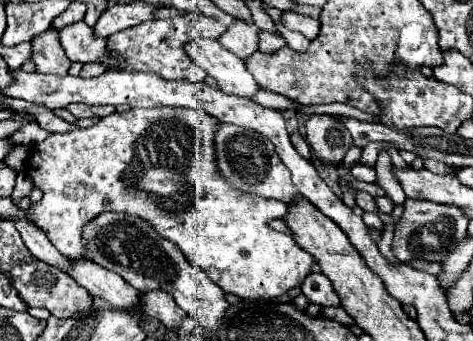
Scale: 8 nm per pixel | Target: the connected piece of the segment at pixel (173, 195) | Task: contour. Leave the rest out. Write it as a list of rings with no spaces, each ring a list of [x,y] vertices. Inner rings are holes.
[[[154,107],[128,109],[102,117],[96,125],[74,129],[70,133],[52,133],[42,143],[30,149],[26,173],[34,185],[42,189],[44,197],[26,209],[26,217],[34,221],[62,255],[70,259],[84,259],[82,227],[104,211],[122,211],[146,219],[162,237],[176,243],[186,257],[196,263],[208,277],[226,293],[242,299],[274,299],[286,295],[292,287],[302,285],[312,269],[314,257],[300,249],[288,233],[278,233],[266,223],[282,217],[288,205],[258,195],[246,195],[222,179],[214,159],[214,135],[222,123],[206,111],[190,111],[186,107]],[[144,163],[190,163],[184,171],[168,165],[146,167]]]

